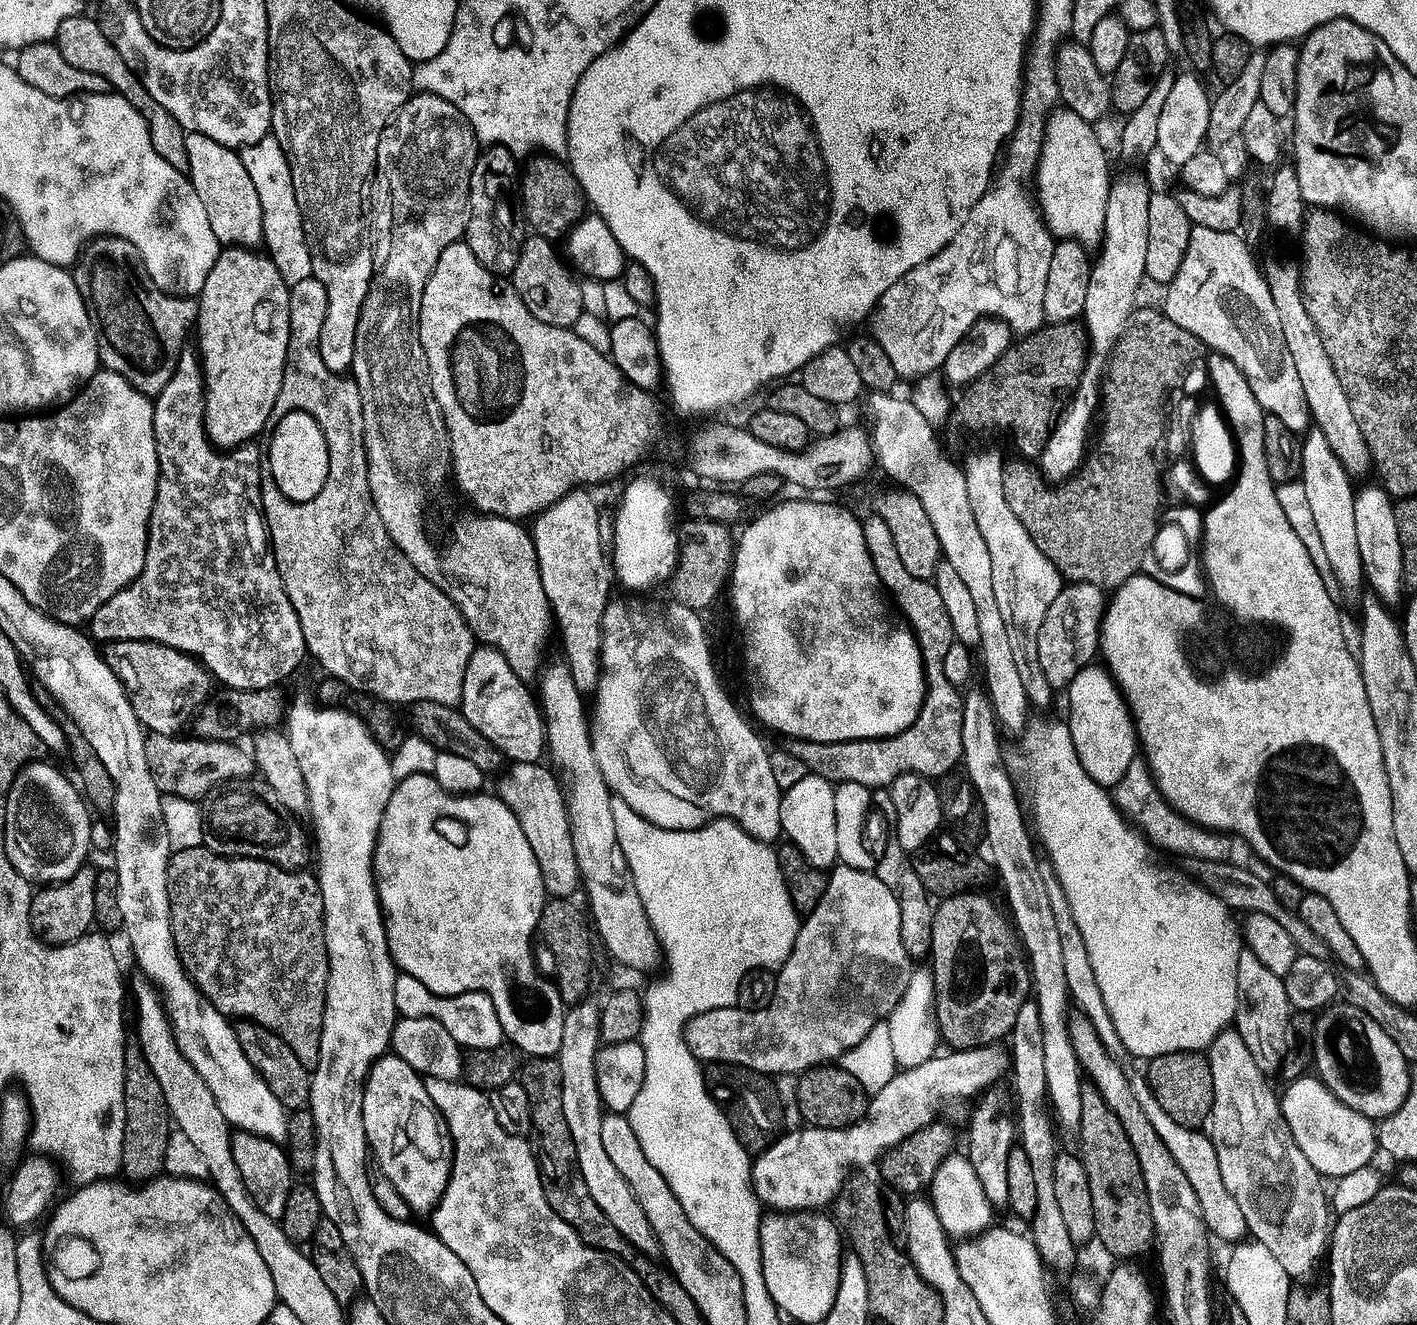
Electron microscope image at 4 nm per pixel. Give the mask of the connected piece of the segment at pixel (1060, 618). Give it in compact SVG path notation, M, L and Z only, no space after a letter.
M1069 583L1054 598L1054 606L1042 622L1042 634L1038 634L1038 662L1053 690L1067 690L1075 676L1097 659L1105 611L1106 592L1098 586Z

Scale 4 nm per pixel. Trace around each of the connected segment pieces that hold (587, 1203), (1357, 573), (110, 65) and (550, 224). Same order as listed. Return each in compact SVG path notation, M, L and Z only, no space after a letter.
M529 1059L523 1065L518 1082L526 1090L526 1094L530 1094L532 1131L535 1143L538 1145L540 1177L550 1206L579 1234L589 1248L612 1258L623 1258L628 1262L637 1259L636 1249L626 1242L626 1238L618 1234L610 1218L606 1218L606 1214L598 1210L598 1202L594 1202L586 1186L586 1178L582 1178L580 1173L574 1150L574 1138L570 1134L566 1114L562 1114L562 1066L559 1059Z
M1319 429L1307 433L1303 441L1303 470L1300 483L1306 486L1306 498L1309 499L1313 511L1314 522L1317 523L1318 534L1321 535L1322 546L1325 547L1326 558L1330 561L1335 574L1337 587L1354 594L1364 588L1364 566L1359 553L1358 526L1355 521L1356 488L1352 477L1341 460L1334 454L1329 440Z
M81 14L62 22L54 43L70 62L70 66L106 78L113 93L124 96L126 102L130 102L130 106L134 106L134 110L138 110L138 114L142 114L142 118L146 120L146 126L150 128L150 142L154 142L154 150L158 150L158 154L162 154L162 158L166 158L166 162L170 162L174 170L184 172L187 169L188 155L184 128L176 121L174 114L170 114L170 110L162 110L162 106L154 102L150 90L146 90L137 69L126 66L122 54L114 50L114 42L110 42L110 38L106 38L106 34L100 29L99 19L92 17L91 20L87 14Z
M547 154L531 157L524 172L524 200L522 196L522 216L527 227L535 235L551 242L563 241L586 216L586 197L571 167L563 159Z

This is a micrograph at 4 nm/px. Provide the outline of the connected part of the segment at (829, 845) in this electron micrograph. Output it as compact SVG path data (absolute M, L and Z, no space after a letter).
M809 774L805 780L798 782L798 786L794 786L790 791L783 793L780 801L782 826L784 827L783 835L814 867L823 872L835 867L839 861L835 793L835 785L821 776Z

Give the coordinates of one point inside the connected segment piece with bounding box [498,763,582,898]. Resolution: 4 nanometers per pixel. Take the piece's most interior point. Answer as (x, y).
(539, 802)

